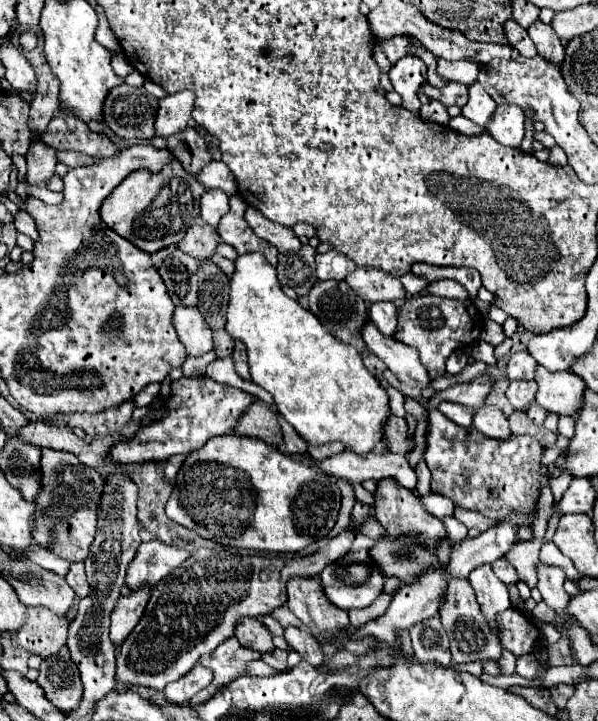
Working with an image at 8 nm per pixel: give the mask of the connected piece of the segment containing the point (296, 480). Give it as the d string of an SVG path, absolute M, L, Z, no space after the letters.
M225 434L209 438L203 448L191 452L181 464L175 488L165 506L167 518L193 530L205 540L213 540L225 548L245 548L273 554L297 554L303 548L323 540L335 526L341 504L341 492L335 478L309 468L303 462L281 454L277 448L249 436Z

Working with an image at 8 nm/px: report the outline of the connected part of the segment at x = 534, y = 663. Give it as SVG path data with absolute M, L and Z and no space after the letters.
M533 653L517 657L515 671L522 677L534 678L539 661Z

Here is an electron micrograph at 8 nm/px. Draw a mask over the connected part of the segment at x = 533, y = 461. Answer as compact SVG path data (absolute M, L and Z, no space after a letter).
M429 416L427 428L429 428L427 448L425 448L423 458L433 476L431 480L433 492L449 496L455 504L469 508L469 510L477 510L479 514L487 518L503 518L505 514L513 510L527 512L533 508L533 504L539 498L539 462L543 454L543 448L537 446L533 438L511 436L509 440L493 440L493 438L485 438L473 428L467 428L467 430L461 428L445 416Z

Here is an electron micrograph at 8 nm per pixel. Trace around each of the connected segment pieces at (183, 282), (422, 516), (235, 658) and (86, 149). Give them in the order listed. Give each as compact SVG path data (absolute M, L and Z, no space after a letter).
M167 246L151 254L153 266L163 278L171 300L177 306L197 306L199 262L177 246Z
M381 478L377 480L377 490L375 490L375 518L377 522L387 530L389 536L401 536L401 534L413 534L419 536L421 540L437 540L445 538L447 530L439 518L429 514L421 500L407 488L399 486L397 480L393 478Z
M235 638L229 642L223 642L213 654L207 654L201 658L199 664L203 664L213 672L213 682L205 690L193 696L191 704L207 702L219 688L247 674L247 664L255 660L261 660L261 654L257 654L255 650L245 650Z
M59 110L55 112L53 120L49 122L49 132L45 134L45 138L49 136L49 146L55 150L75 150L75 152L83 152L95 158L111 158L117 156L119 152L123 152L127 146L117 146L107 134L103 132L91 132L85 122L81 122L79 118L73 116L63 116Z

